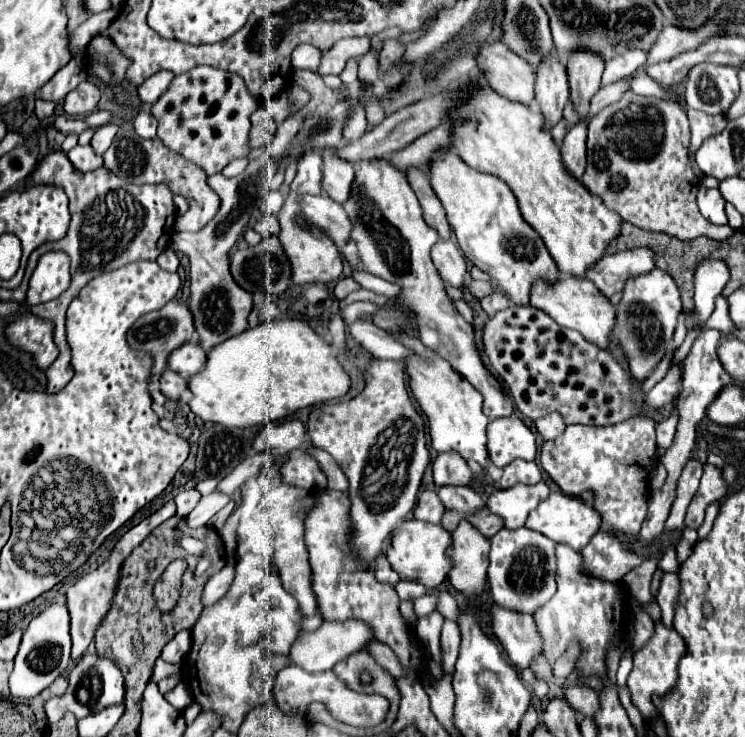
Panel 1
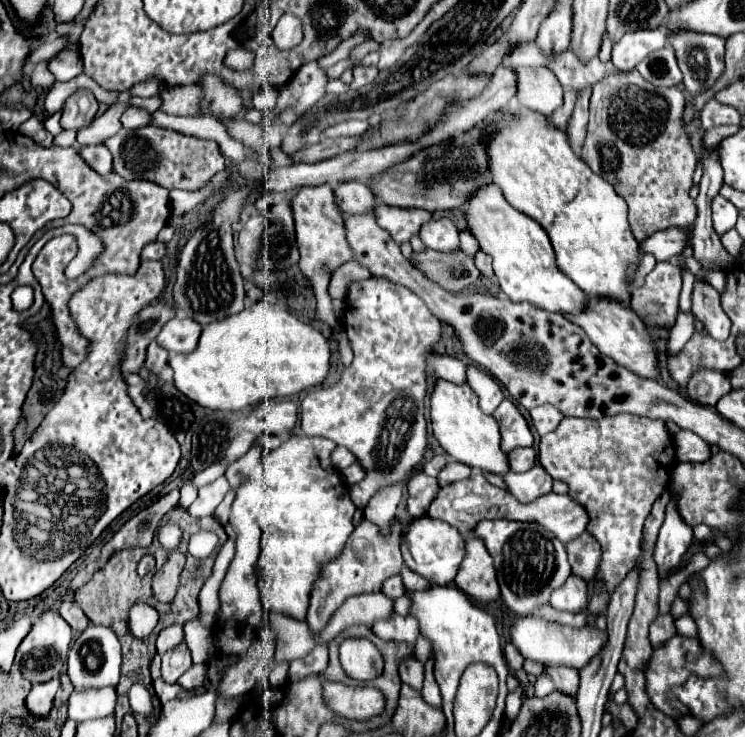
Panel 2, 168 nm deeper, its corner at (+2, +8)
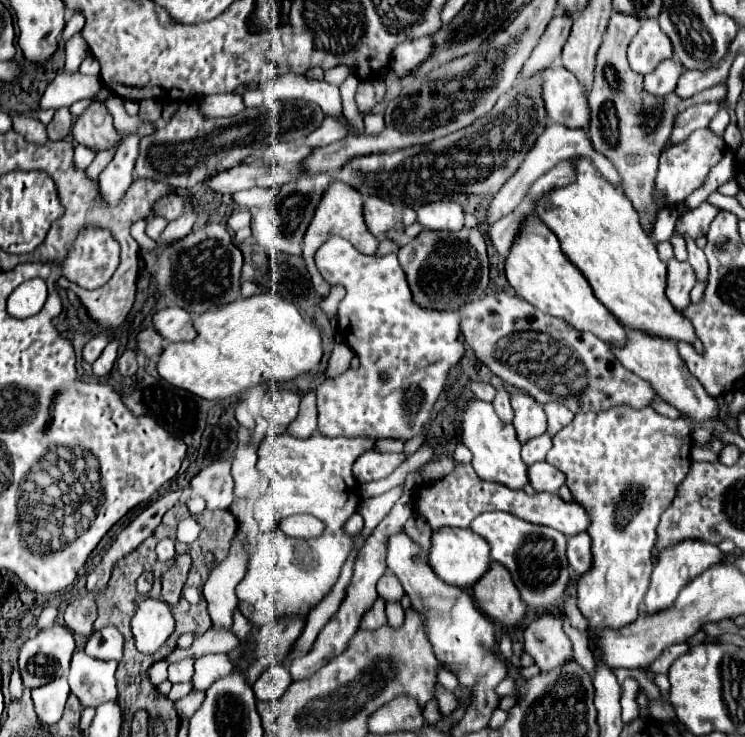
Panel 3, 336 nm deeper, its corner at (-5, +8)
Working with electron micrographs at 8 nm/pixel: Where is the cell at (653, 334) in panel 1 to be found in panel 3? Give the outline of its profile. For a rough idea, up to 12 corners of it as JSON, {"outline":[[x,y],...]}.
{"outline":[[668,261],[666,297],[676,311],[690,305],[696,285],[694,269]]}

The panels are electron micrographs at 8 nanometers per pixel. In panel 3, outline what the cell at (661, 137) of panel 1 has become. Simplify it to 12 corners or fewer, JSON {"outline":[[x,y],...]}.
{"outline":[[612,13],[598,51],[590,139],[620,173],[646,233],[674,117],[719,102],[656,97],[626,61],[640,29]]}

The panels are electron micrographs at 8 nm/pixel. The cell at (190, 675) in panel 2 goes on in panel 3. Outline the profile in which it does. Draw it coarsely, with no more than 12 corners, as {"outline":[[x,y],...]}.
{"outline":[[191,682],[173,684],[168,697],[172,701],[192,691]]}

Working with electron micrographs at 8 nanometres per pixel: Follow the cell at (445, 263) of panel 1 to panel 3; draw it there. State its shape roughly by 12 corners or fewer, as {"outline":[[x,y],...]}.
{"outline":[[452,199],[416,209],[424,229],[456,233],[464,211]]}

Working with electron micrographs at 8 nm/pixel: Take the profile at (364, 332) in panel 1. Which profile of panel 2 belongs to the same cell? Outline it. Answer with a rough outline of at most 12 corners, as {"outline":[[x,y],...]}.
{"outline":[[431,353],[429,367],[445,381],[467,383],[457,357]]}

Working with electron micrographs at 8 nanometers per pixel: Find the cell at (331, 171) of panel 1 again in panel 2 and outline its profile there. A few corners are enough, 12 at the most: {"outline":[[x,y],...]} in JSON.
{"outline":[[359,181],[337,185],[335,197],[349,215],[373,215],[373,191]]}

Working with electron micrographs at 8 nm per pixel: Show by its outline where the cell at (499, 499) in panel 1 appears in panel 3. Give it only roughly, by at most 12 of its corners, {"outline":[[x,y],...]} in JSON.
{"outline":[[546,461],[528,467],[536,491],[558,493],[564,473]]}

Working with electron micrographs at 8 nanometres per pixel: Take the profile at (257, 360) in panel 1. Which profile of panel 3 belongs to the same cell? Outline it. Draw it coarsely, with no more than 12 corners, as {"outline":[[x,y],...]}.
{"outline":[[276,293],[194,319],[158,373],[218,401],[322,359],[316,325]]}

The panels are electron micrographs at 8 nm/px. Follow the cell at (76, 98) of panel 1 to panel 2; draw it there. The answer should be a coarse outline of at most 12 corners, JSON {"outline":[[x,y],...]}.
{"outline":[[81,89],[61,109],[61,127],[81,131],[99,109],[91,91]]}

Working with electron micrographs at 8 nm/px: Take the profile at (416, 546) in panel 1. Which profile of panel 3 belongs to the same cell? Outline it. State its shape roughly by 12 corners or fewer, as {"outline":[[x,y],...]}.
{"outline":[[470,529],[432,533],[428,565],[466,589],[486,573],[490,547]]}

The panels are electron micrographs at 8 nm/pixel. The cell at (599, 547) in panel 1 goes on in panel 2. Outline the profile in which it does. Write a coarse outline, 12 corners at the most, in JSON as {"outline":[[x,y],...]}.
{"outline":[[591,533],[569,541],[569,565],[583,581],[593,581],[601,547]]}

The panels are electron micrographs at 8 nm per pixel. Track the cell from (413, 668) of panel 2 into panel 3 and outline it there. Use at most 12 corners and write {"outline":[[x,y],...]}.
{"outline":[[436,685],[436,699],[442,713],[452,713],[458,705],[452,691]]}

